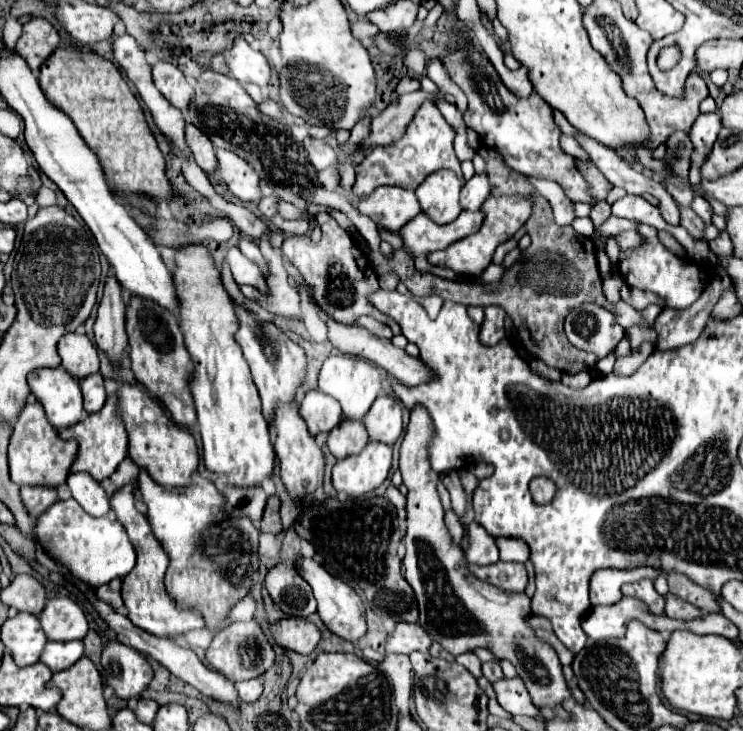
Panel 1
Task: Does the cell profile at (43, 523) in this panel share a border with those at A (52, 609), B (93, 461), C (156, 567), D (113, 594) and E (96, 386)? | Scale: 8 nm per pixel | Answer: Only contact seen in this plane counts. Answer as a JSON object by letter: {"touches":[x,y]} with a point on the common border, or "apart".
{"A":"apart","B":"apart","C":{"touches":[129,542]},"D":{"touches":[108,582]},"E":"apart"}

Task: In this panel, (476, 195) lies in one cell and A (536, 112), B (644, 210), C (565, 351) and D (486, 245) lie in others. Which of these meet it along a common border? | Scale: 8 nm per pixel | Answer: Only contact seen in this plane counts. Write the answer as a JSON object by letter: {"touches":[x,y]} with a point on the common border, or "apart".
{"A":"apart","B":"apart","C":{"touches":[489,182]},"D":{"touches":[485,201]}}

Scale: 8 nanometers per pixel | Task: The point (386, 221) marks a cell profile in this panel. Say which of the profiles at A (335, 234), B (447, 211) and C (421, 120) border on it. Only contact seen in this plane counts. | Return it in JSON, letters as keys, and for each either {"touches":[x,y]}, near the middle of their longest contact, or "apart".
{"A":"apart","B":{"touches":[417,201]},"C":{"touches":[386,185]}}

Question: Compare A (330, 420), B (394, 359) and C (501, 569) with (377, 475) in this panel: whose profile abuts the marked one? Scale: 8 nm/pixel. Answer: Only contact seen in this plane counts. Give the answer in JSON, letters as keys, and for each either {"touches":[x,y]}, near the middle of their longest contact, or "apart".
{"A":"apart","B":"apart","C":"apart"}

